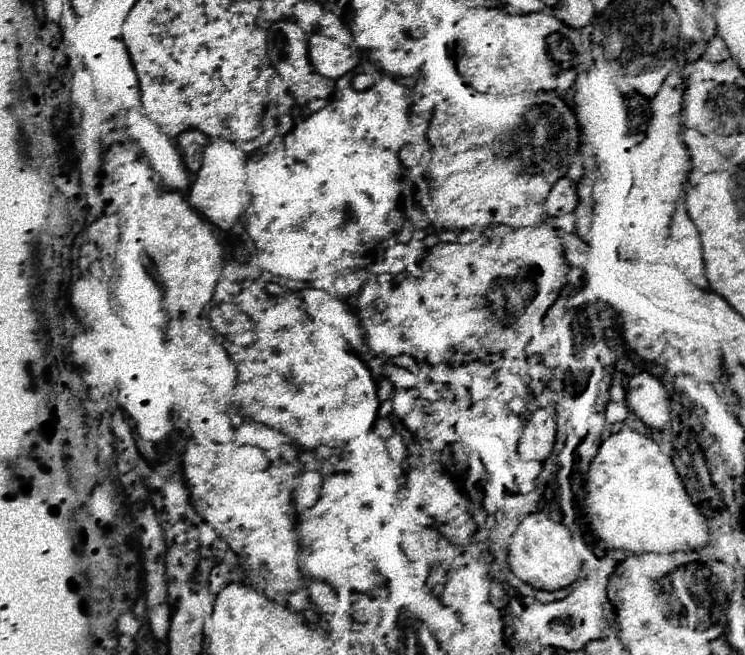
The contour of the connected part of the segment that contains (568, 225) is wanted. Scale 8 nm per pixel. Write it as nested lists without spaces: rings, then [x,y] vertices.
[[[571,209],[571,211],[569,211],[569,213],[563,213],[563,215],[557,215],[557,217],[549,217],[552,220],[554,220],[554,222],[561,222],[561,225],[559,226],[559,228],[561,228],[562,230],[568,232],[568,233],[573,233],[574,232],[574,223],[575,221],[573,221],[573,211]]]

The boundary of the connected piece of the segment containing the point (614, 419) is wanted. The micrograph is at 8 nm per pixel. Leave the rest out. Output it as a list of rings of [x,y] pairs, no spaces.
[[[609,401],[607,409],[605,409],[605,421],[607,421],[609,425],[619,423],[619,421],[625,419],[625,413],[627,413],[625,403],[613,403],[613,401]]]

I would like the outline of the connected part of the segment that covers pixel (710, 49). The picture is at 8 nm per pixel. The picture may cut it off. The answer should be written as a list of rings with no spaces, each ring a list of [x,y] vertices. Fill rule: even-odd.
[[[713,37],[713,39],[707,43],[707,49],[705,49],[703,57],[705,57],[705,59],[711,59],[711,61],[727,61],[727,59],[729,59],[729,51],[727,51],[727,45],[723,43],[723,39]]]

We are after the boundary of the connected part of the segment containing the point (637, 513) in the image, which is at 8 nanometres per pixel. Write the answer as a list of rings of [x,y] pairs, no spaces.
[[[613,431],[601,443],[601,449],[589,469],[587,509],[599,537],[613,549],[625,549],[633,553],[669,553],[679,549],[699,549],[709,539],[705,517],[689,503],[689,497],[679,483],[675,465],[659,451],[659,445],[653,439],[639,431]]]

